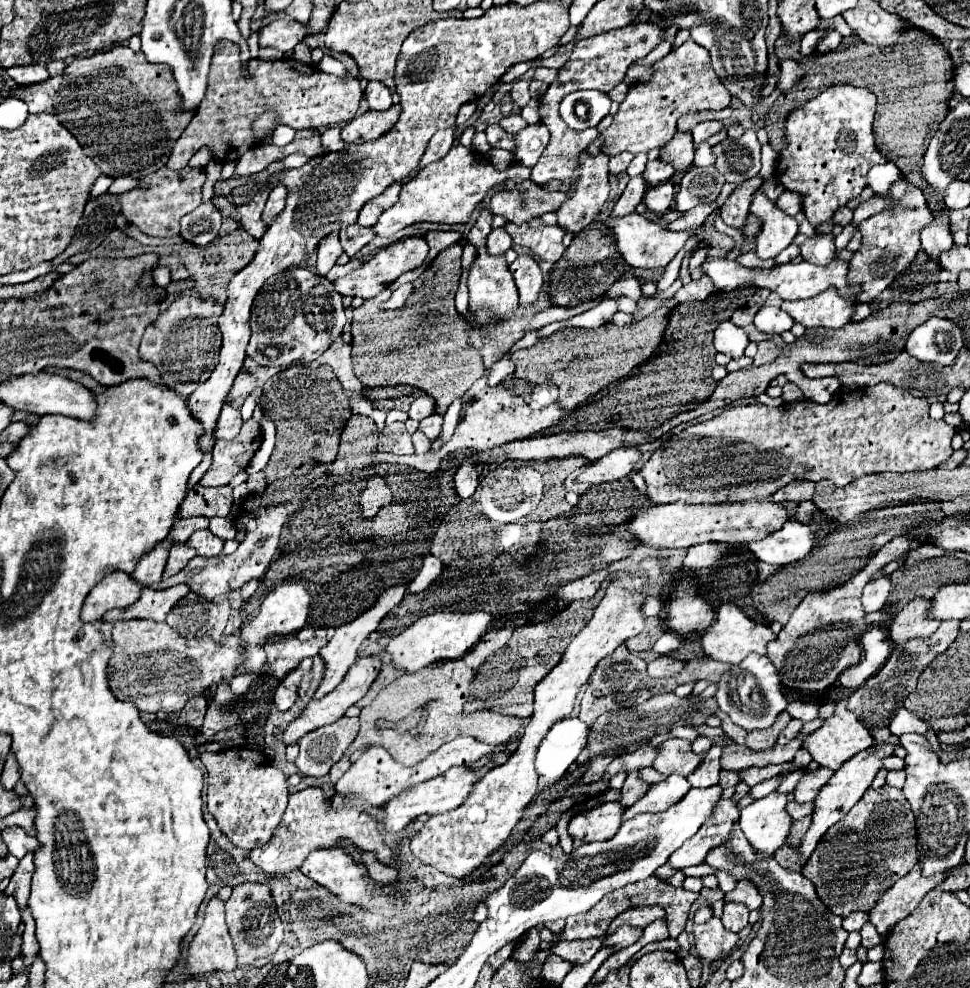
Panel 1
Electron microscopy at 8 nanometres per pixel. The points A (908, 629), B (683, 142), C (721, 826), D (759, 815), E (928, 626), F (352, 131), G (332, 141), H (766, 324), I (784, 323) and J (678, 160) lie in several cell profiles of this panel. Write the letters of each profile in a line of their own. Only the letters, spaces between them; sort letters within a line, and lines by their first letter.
A E
B J
C
D
F
G
H I

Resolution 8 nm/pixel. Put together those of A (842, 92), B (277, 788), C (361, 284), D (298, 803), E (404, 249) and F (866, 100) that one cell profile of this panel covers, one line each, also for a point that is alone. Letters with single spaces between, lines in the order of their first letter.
A F
B
C E
D

